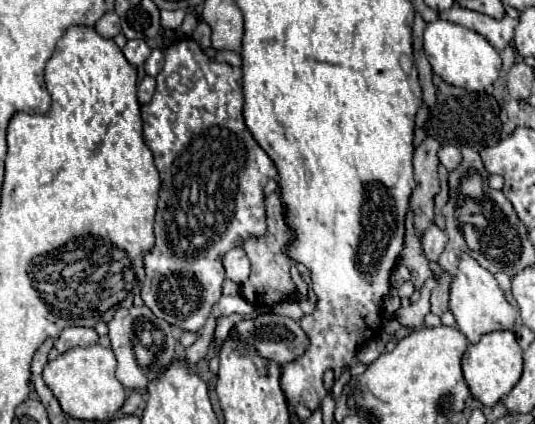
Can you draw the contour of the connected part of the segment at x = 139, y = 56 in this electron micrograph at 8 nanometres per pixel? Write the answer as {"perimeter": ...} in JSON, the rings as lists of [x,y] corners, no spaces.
{"perimeter":[[[129,40],[127,46],[123,48],[123,54],[131,66],[141,68],[143,62],[149,58],[151,48],[145,44],[145,40]]]}

